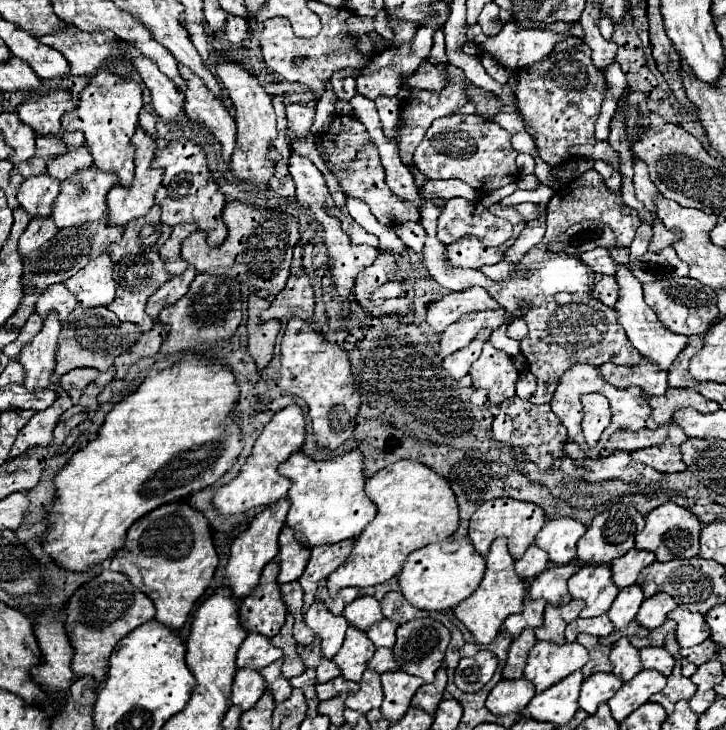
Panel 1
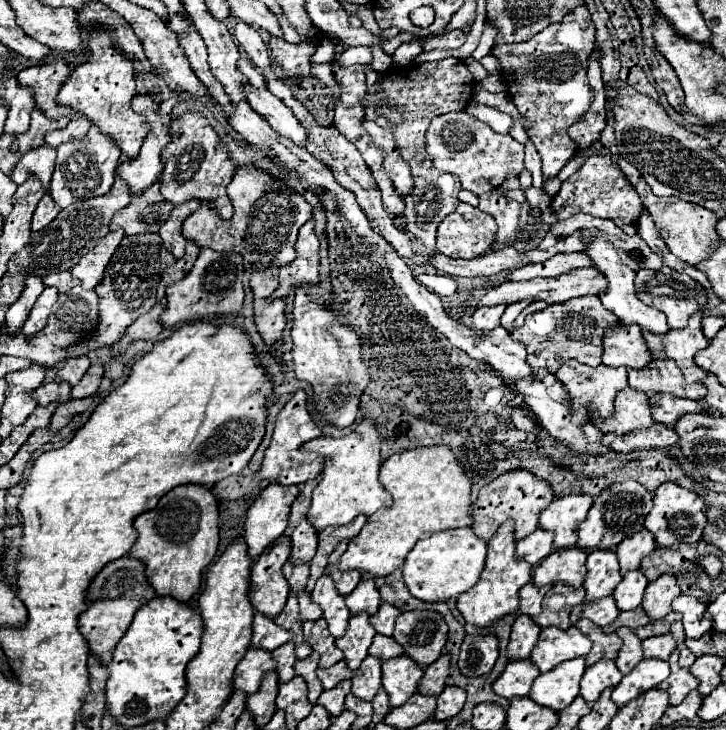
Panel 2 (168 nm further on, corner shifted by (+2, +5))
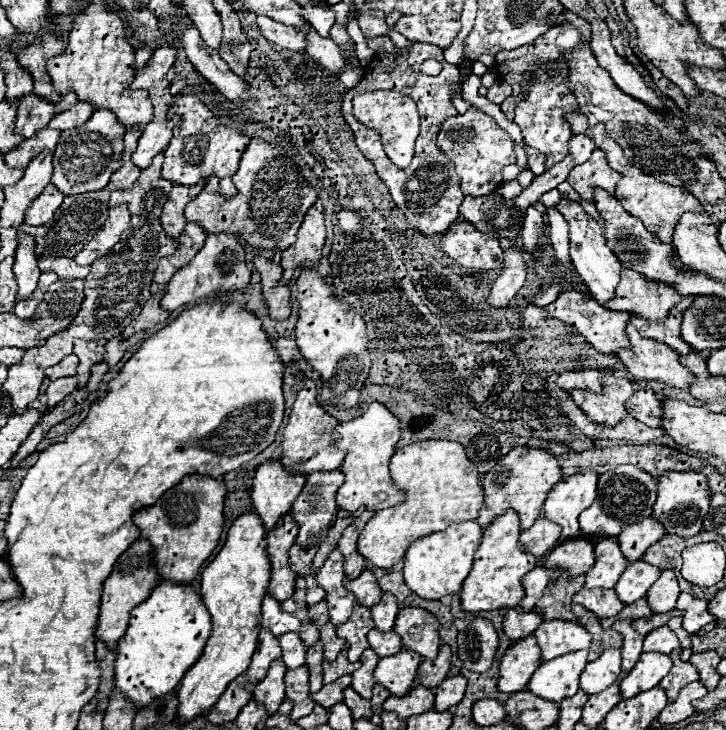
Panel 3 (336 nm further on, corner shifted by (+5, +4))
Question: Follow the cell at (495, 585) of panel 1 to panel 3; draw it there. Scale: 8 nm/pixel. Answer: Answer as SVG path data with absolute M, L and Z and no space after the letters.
M506 510L498 518L494 518L484 530L482 540L476 550L472 574L464 580L460 590L462 608L470 614L484 612L484 610L500 610L500 608L516 608L524 598L522 578L538 564L534 554L528 554L518 540L520 534L520 520L514 510Z

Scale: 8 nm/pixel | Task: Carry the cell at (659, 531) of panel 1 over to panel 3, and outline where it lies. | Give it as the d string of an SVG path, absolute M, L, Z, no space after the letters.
M664 472L658 478L658 498L652 516L664 524L666 534L678 534L682 538L688 538L704 528L702 522L708 514L708 504L710 488L708 478L702 472Z

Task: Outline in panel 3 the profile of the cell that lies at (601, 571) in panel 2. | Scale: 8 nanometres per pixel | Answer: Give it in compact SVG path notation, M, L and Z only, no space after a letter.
M602 538L596 544L596 564L586 574L588 588L614 588L628 560L614 538Z

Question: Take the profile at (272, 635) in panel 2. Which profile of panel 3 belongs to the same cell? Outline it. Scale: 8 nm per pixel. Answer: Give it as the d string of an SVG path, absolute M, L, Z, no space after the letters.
M270 594L264 596L262 602L262 628L268 628L274 636L282 636L286 632L294 632L300 628L300 620L282 610L280 602Z

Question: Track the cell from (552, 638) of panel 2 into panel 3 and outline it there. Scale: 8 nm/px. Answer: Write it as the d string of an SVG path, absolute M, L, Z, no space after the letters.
M544 620L534 632L542 650L542 660L552 660L568 652L590 648L590 634L578 622Z

